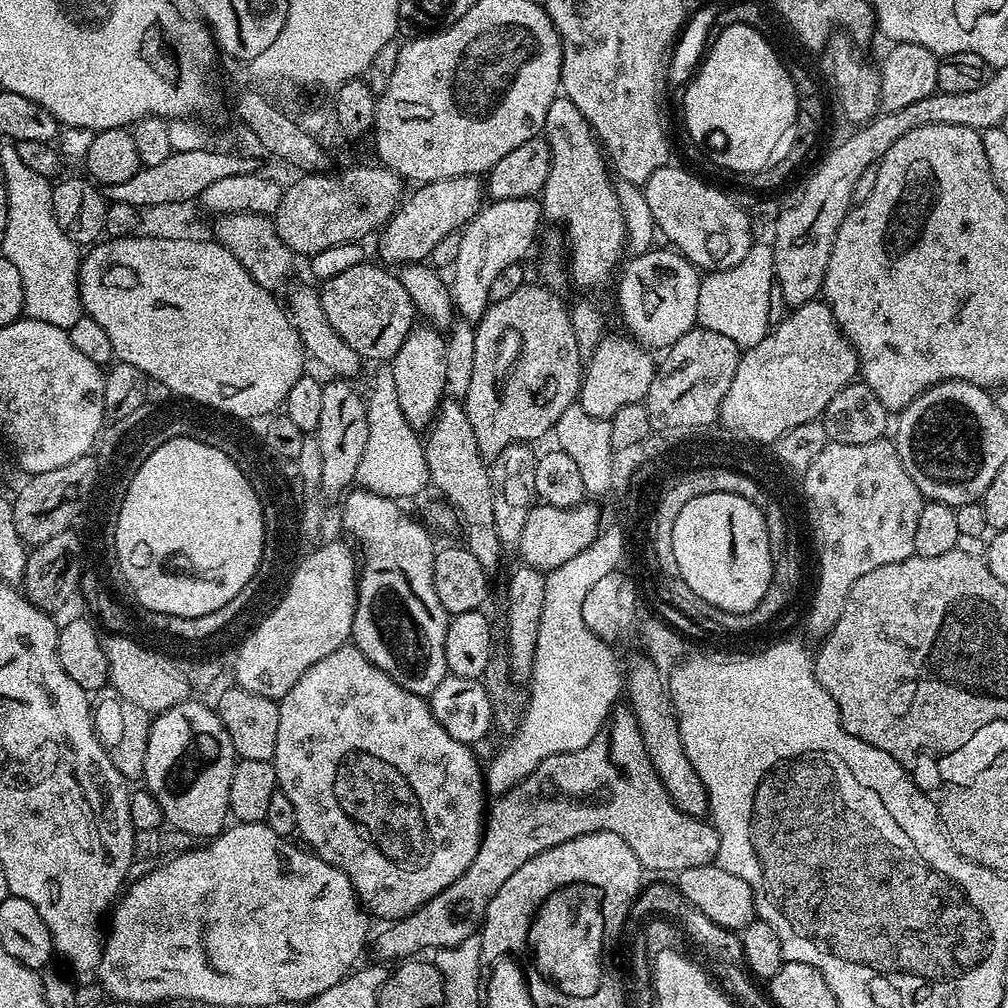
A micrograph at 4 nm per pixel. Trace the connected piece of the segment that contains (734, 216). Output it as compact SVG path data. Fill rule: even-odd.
M672 167L654 170L642 186L659 235L664 235L672 243L669 245L697 269L719 270L738 266L754 243L754 224L749 213L741 206L740 209L726 193L708 188L707 182L699 180L694 173Z

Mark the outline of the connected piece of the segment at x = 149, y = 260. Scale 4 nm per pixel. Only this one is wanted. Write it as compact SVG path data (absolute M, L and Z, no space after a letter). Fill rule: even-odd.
M140 235L118 236L91 245L83 253L80 261L81 309L90 318L94 318L94 322L100 323L102 330L106 330L111 344L114 345L114 354L119 363L138 366L138 370L142 370L147 379L157 379L163 385L168 386L172 394L185 401L201 396L206 403L220 404L222 410L232 412L275 413L290 394L290 388L294 386L294 382L298 382L298 378L305 375L306 353L300 344L300 335L292 325L285 305L281 301L279 304L276 298L273 293L266 291L254 280L246 270L246 266L242 266L242 262L238 262L238 258L230 254L230 250L226 250L212 238L202 241L183 241L171 238L148 238Z

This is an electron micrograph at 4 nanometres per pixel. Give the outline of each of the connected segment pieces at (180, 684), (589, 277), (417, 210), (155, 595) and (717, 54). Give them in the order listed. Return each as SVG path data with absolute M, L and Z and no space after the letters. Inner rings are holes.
M109 635L104 640L104 653L108 663L108 683L111 691L122 698L130 698L142 706L149 714L165 712L170 706L180 704L190 696L190 685L183 675L176 673L161 654L153 650L143 649L138 642L131 641L129 637Z
M565 96L556 97L551 103L542 136L547 140L552 151L550 174L546 178L542 193L543 219L545 221L564 220L564 232L568 235L568 248L572 251L573 278L580 284L602 284L611 278L612 271L614 271L614 276L621 263L620 255L625 255L628 230L623 222L623 212L619 205L616 184L610 175L609 165L602 155L601 145L592 128L582 117L582 112Z
M455 176L420 184L417 192L397 208L379 233L380 256L385 265L418 264L429 259L431 251L451 232L460 232L476 217L486 200L486 184L480 176Z
M188 436L158 446L139 466L117 516L116 560L135 603L159 614L194 618L230 602L258 570L264 548L262 502L246 475L222 450Z
M736 24L719 29L699 67L683 89L683 127L686 132L713 132L722 138L722 143L726 146L724 161L731 162L736 170L759 170L769 167L770 161L777 155L776 144L785 143L798 113L796 87L785 61L780 61L780 56L772 49L771 42L759 30L759 27L751 24Z

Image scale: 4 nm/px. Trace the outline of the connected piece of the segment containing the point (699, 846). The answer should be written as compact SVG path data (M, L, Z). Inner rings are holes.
M627 706L613 707L598 734L594 734L592 741L582 746L582 750L550 754L525 780L519 780L510 791L491 801L486 812L484 840L478 848L478 854L474 854L474 862L466 866L466 874L442 890L442 894L430 898L430 902L423 904L417 912L389 923L377 936L375 933L374 948L376 944L376 952L381 956L377 957L384 962L403 962L434 948L458 946L458 942L466 942L466 938L479 933L490 900L514 870L544 850L596 831L621 835L623 841L634 850L642 868L649 873L675 874L690 866L706 866L713 863L718 854L720 839L715 827L707 819L688 816L678 810L670 794L666 794L666 786L658 778L646 754L636 716Z

